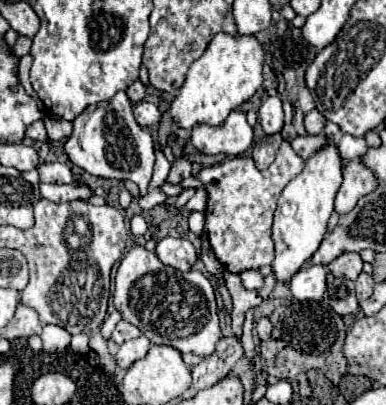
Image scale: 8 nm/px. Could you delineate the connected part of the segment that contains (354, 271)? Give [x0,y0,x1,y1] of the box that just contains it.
[329,252,363,280]

